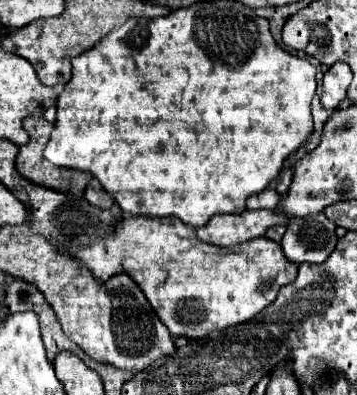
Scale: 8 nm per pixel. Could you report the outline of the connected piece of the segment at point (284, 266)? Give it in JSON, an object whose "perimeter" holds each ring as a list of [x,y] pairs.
{"perimeter":[[[129,217],[117,223],[111,239],[97,239],[71,251],[105,283],[115,273],[129,273],[143,289],[161,323],[175,337],[203,339],[211,331],[253,319],[275,301],[279,289],[297,277],[297,265],[285,259],[279,243],[259,237],[239,247],[213,247],[195,237],[195,229],[175,217]]]}

